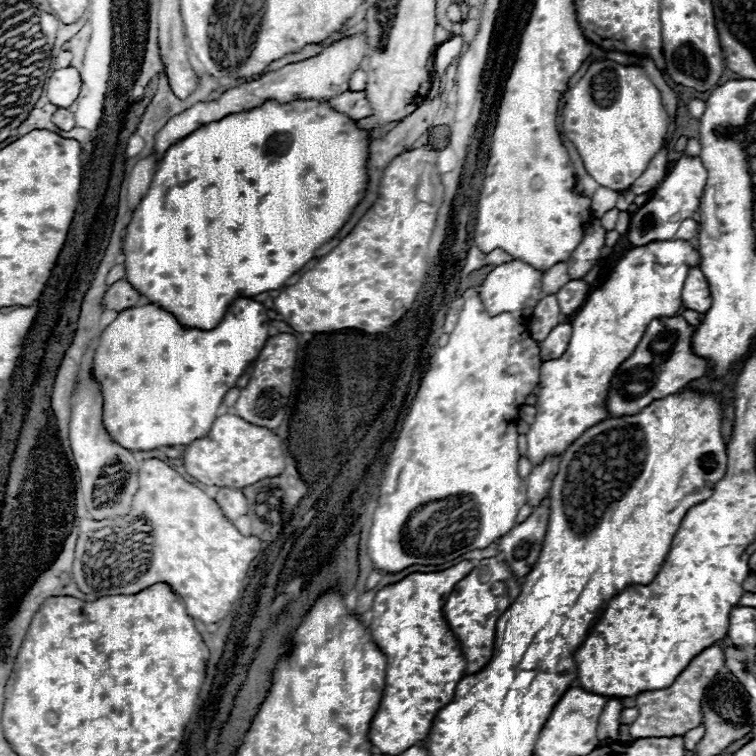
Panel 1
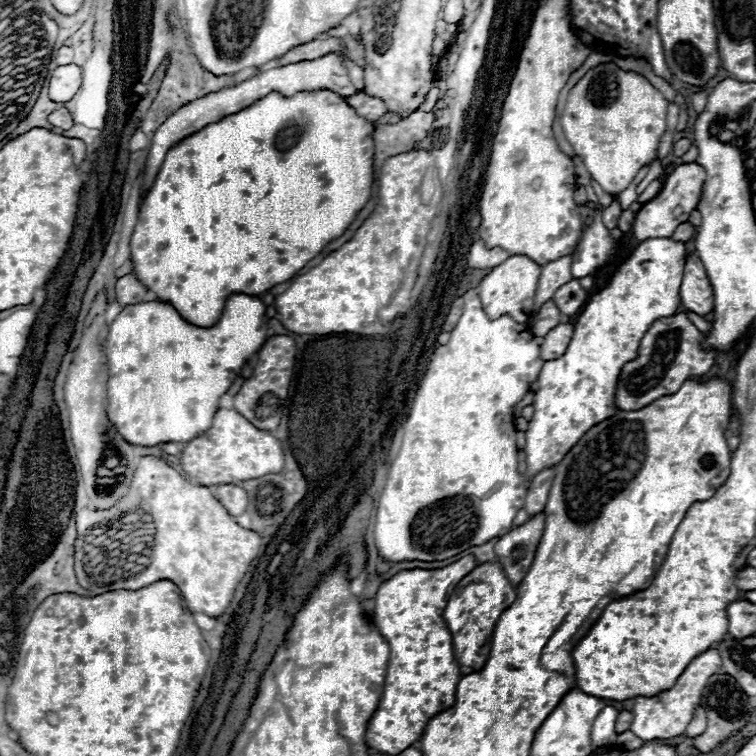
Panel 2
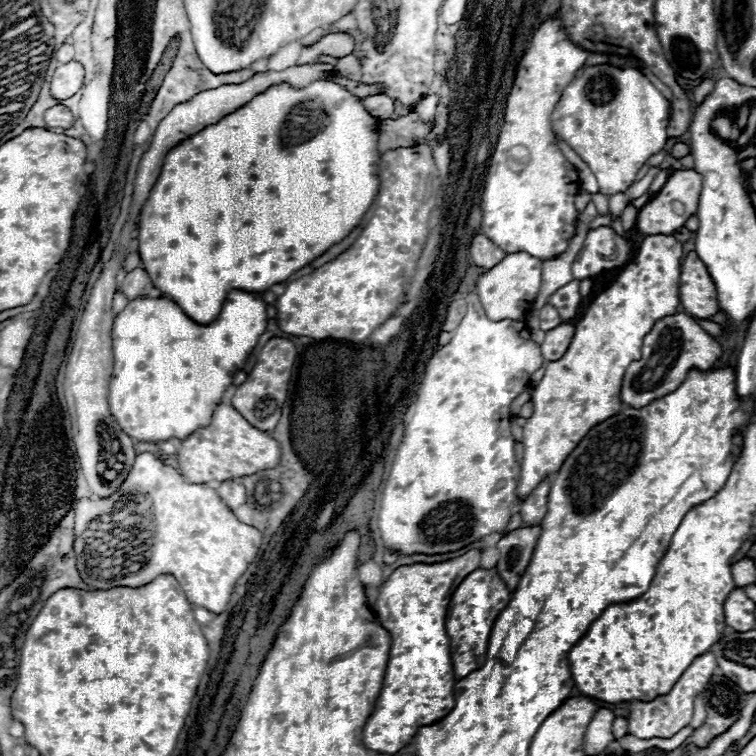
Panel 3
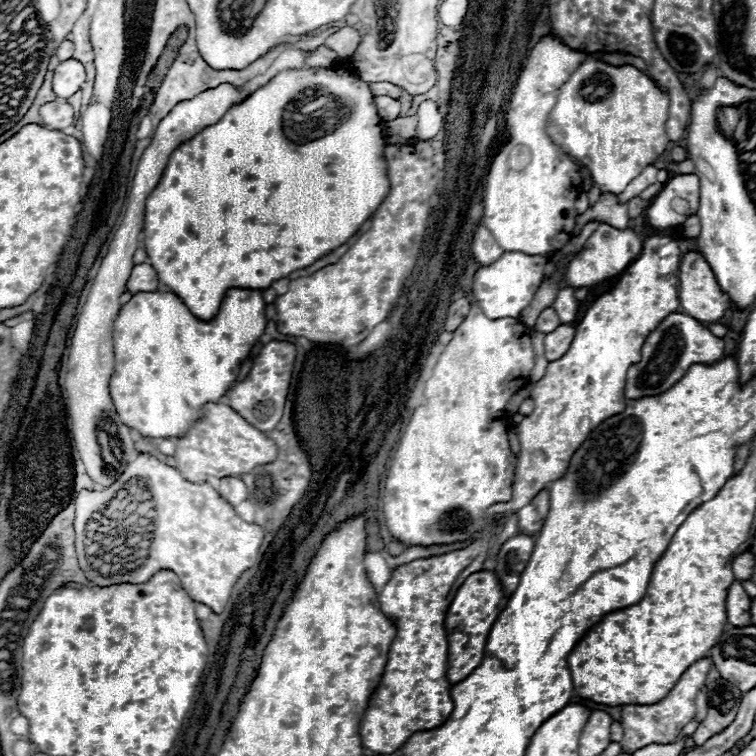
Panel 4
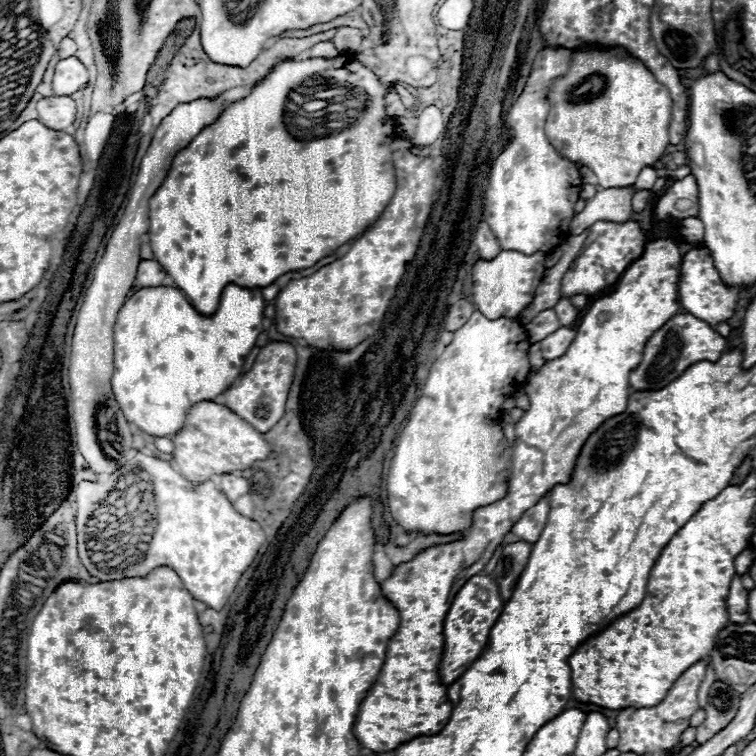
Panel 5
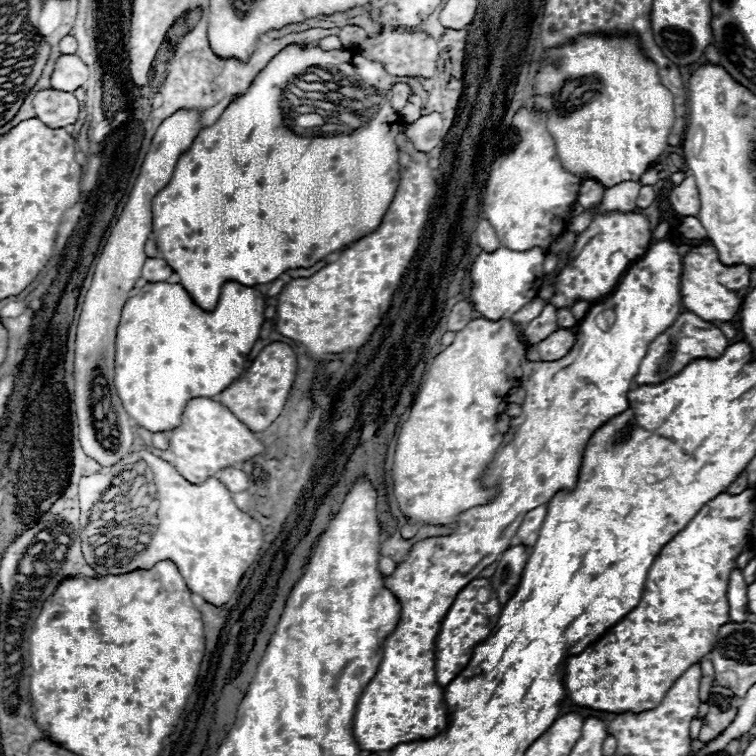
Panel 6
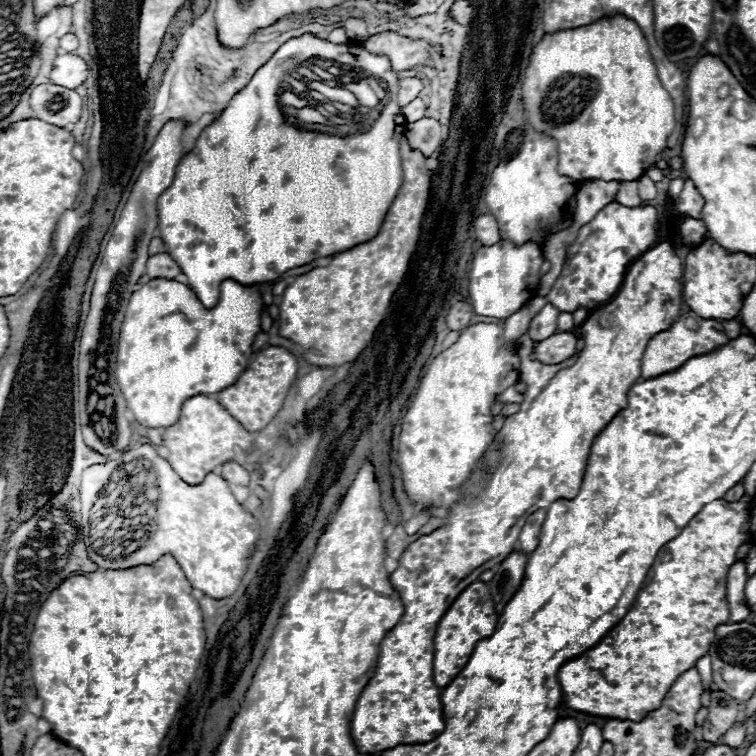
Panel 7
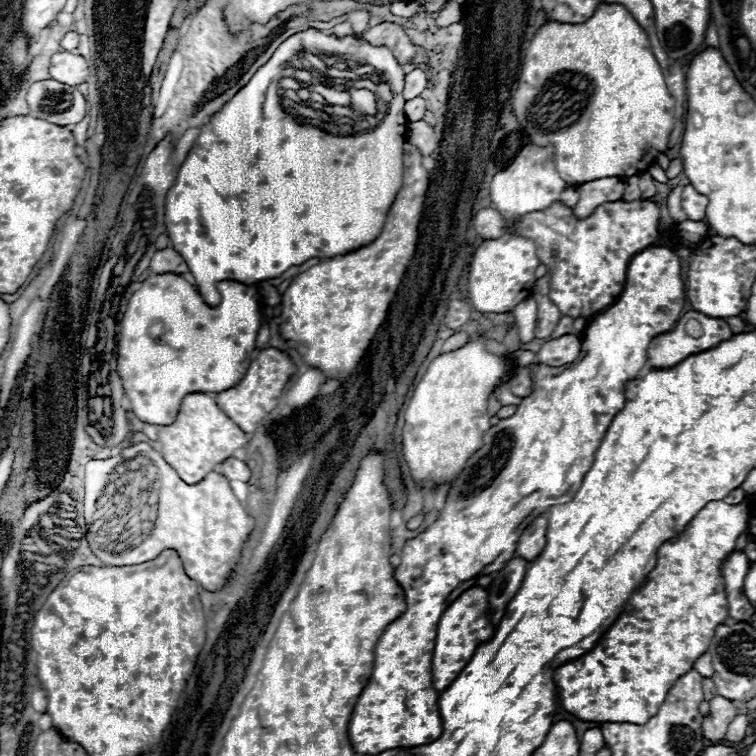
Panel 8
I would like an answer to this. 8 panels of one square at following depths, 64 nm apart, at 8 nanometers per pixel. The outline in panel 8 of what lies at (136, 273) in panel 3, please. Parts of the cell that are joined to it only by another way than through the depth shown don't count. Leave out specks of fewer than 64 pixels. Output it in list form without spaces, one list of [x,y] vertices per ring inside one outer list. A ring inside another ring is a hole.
[[[164,248],[158,250],[154,254],[154,260],[150,262],[150,270],[154,274],[162,274],[162,272],[176,272],[176,274],[188,274],[188,264],[184,262],[184,258],[174,250],[174,248]]]

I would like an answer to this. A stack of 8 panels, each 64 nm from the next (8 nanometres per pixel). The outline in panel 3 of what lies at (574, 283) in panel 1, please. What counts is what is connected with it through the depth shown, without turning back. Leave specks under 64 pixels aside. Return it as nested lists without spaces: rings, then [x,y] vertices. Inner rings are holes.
[[[572,280],[572,282],[568,282],[566,286],[558,288],[558,290],[550,296],[548,302],[558,310],[558,314],[560,314],[562,320],[572,320],[572,318],[578,314],[578,306],[580,306],[580,302],[582,302],[582,296],[580,296],[580,292],[578,292],[578,282]]]

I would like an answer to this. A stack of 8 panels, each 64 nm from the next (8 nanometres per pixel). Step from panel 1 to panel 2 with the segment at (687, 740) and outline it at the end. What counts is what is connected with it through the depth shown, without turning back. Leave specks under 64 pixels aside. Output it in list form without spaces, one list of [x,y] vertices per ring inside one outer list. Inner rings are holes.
[[[698,706],[696,718],[694,718],[694,720],[690,722],[690,726],[686,728],[686,736],[688,736],[688,738],[694,738],[694,736],[702,734],[704,730],[706,730],[706,712],[704,712],[702,706]]]

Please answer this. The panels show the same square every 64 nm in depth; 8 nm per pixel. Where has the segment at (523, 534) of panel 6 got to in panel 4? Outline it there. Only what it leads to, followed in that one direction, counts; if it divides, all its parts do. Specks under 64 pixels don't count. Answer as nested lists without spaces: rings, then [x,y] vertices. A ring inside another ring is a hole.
[[[548,488],[542,490],[532,504],[528,504],[526,508],[518,510],[518,532],[528,534],[528,536],[538,536],[540,528],[544,526],[546,514],[548,514],[548,504],[550,504],[550,492]]]

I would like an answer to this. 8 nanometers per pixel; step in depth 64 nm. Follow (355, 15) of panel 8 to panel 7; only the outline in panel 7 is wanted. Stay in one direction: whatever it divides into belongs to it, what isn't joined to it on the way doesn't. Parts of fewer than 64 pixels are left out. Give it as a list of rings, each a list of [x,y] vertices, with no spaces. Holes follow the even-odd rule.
[[[348,18],[344,22],[344,28],[346,28],[346,34],[348,34],[348,40],[358,40],[358,42],[364,42],[368,38],[368,30],[366,30],[366,22],[362,18]]]

